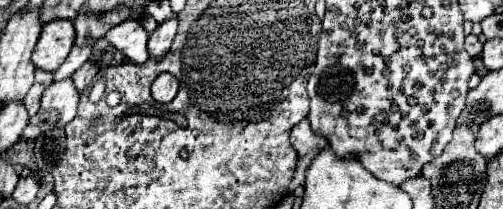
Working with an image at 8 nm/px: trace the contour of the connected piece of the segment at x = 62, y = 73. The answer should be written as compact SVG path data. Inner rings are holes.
M92 42L88 44L88 46L84 46L84 48L72 48L72 52L68 54L68 58L66 58L66 62L52 74L54 76L54 80L66 80L66 78L70 78L86 60L88 60L88 56L90 56L90 48L92 48Z

